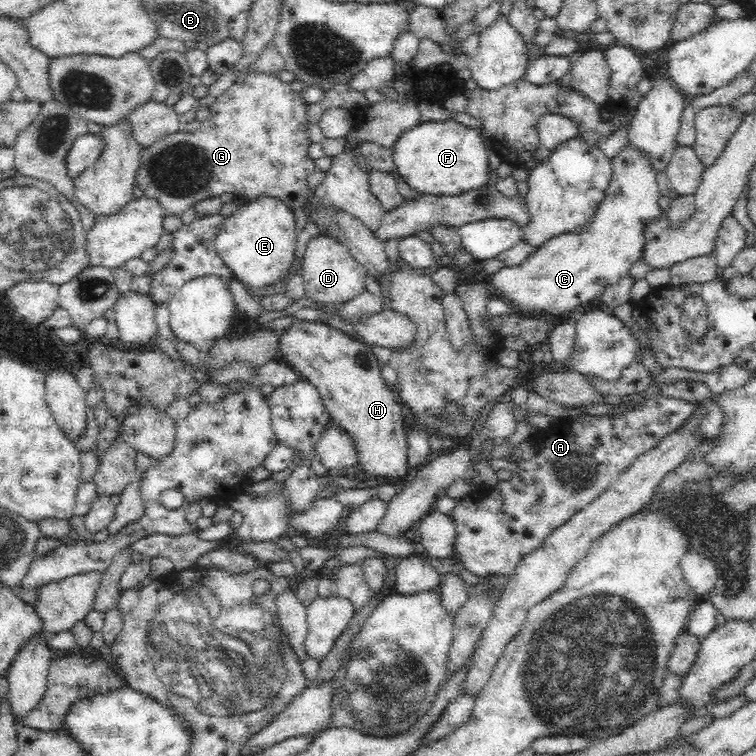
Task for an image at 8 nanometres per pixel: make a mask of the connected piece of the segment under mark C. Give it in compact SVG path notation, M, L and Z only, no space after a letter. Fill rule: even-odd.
M629 143L611 159L611 168L613 176L604 198L594 210L594 214L582 224L582 228L562 232L550 238L548 242L537 248L537 253L534 253L520 266L504 266L496 271L489 277L488 282L495 297L510 302L512 309L522 314L536 312L550 317L559 317L567 311L577 314L587 303L600 299L608 286L619 283L628 275L631 266L640 260L642 250L644 250L644 226L662 215L659 207L661 195L656 183L658 171L654 169L649 156L643 150Z

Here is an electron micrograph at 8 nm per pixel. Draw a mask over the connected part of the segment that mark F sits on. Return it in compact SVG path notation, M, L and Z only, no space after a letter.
M453 119L424 121L402 132L392 144L395 170L410 188L422 195L458 196L468 190L486 186L491 167L479 129L467 127Z

